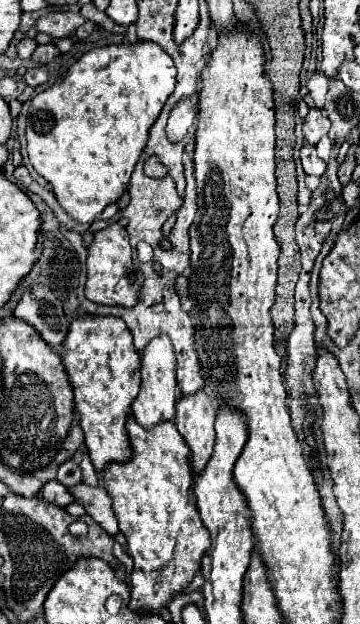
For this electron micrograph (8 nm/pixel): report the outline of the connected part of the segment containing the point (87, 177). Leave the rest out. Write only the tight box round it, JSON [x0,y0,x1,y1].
[27,42,175,222]

